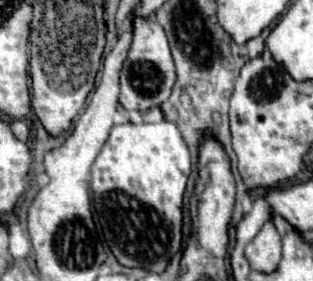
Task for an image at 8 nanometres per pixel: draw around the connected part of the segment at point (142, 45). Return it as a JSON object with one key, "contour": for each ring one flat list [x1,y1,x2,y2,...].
{"contour":[[133,17,133,41,121,69,121,105,125,109,145,111,169,99,175,83,175,65,163,27,147,17]]}

